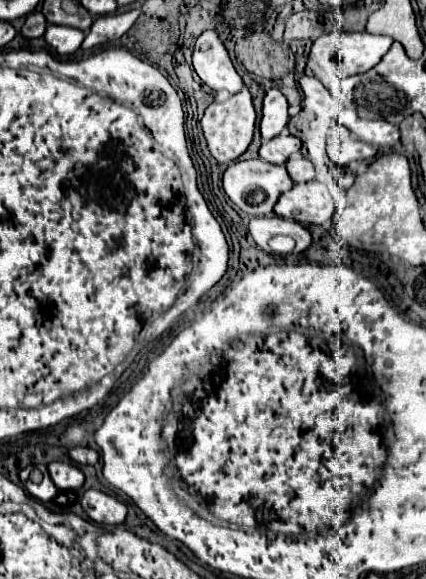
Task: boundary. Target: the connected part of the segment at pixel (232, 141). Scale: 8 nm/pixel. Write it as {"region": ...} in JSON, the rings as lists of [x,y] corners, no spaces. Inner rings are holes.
{"region":[[[243,88],[241,92],[237,92],[235,96],[231,96],[225,102],[213,102],[201,120],[203,126],[203,134],[207,140],[207,146],[211,150],[211,156],[219,162],[219,164],[229,164],[231,160],[239,158],[247,146],[253,140],[253,130],[255,130],[255,108],[253,108],[253,98],[249,94],[247,88]]]}

